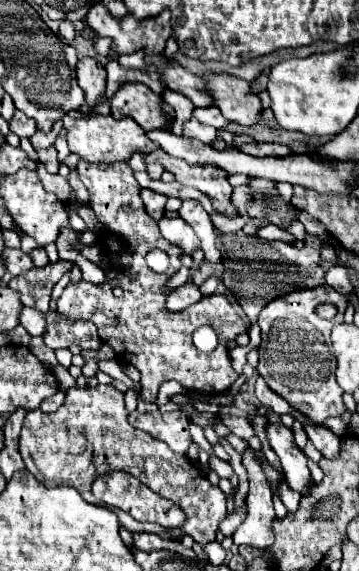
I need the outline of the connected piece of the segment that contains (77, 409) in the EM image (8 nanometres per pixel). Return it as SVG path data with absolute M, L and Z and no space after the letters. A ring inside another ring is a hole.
M99 384L95 388L69 388L65 404L57 412L27 412L19 442L27 446L39 480L63 482L67 486L73 486L91 504L95 504L95 498L91 494L91 484L95 476L109 470L123 470L127 474L133 474L153 492L159 492L161 498L169 498L169 502L177 502L177 506L185 510L185 526L177 526L177 530L165 530L163 526L137 522L129 514L117 510L121 526L129 532L153 532L161 538L175 540L179 540L183 534L189 534L201 546L213 542L217 526L227 514L227 496L223 494L223 490L219 486L211 486L205 474L197 470L187 456L173 454L173 450L169 450L169 446L165 446L163 442L157 442L149 438L149 434L145 434L143 430L133 428L127 416L129 412L123 402L123 392L113 386Z

